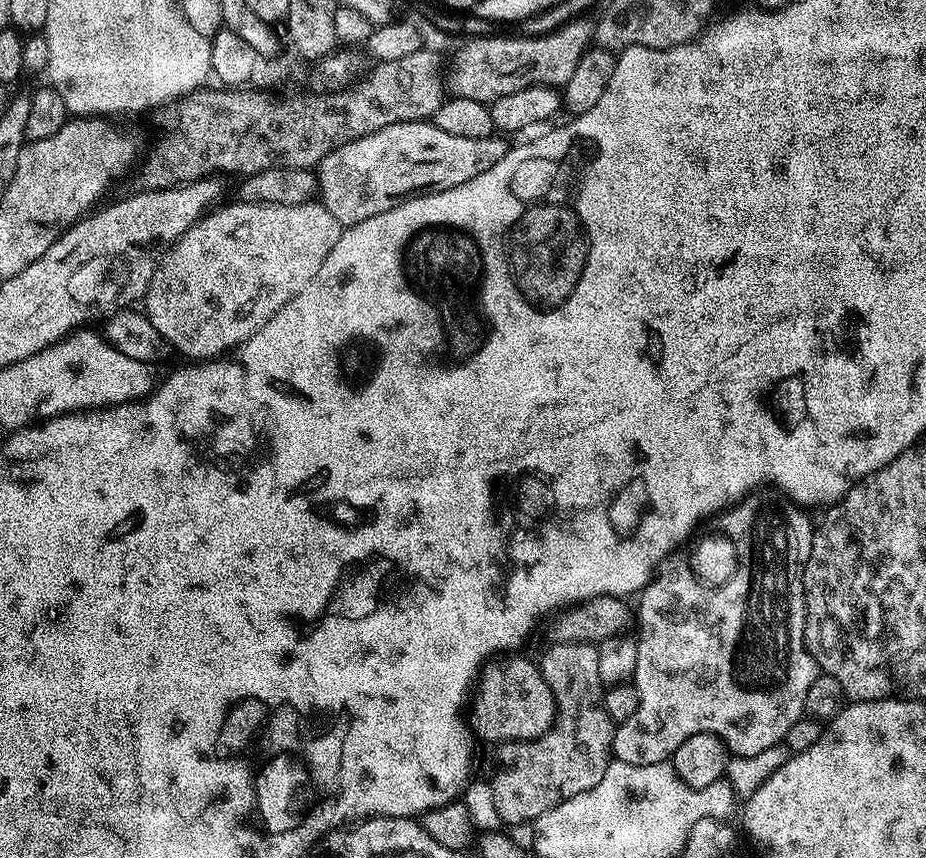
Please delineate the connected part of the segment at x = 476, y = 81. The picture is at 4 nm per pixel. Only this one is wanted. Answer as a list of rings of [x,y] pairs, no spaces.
[[[581,14],[574,20],[568,20],[560,28],[547,32],[544,36],[488,36],[481,34],[469,39],[469,44],[460,48],[460,73],[456,76],[455,95],[474,98],[474,102],[491,105],[498,98],[506,98],[506,94],[515,94],[518,90],[526,90],[535,84],[564,86],[570,78],[574,78],[574,70],[578,70],[578,62],[584,53],[593,47],[596,40],[596,20],[591,15]]]

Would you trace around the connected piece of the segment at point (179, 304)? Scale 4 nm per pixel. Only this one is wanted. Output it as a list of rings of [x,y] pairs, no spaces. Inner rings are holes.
[[[309,202],[298,206],[235,203],[225,203],[201,216],[198,223],[190,230],[186,230],[183,238],[164,253],[164,257],[161,258],[154,270],[154,278],[148,287],[148,294],[142,301],[143,311],[150,318],[150,322],[154,322],[154,330],[158,330],[158,334],[162,334],[162,338],[167,340],[177,353],[181,352],[182,355],[189,356],[187,359],[192,362],[207,362],[213,358],[223,357],[229,350],[239,348],[258,330],[262,330],[262,326],[266,326],[266,322],[270,322],[270,318],[274,318],[282,310],[282,306],[289,304],[293,296],[297,292],[301,292],[316,277],[326,254],[330,254],[334,242],[338,242],[342,231],[342,225],[338,222],[338,218],[334,218],[334,214],[330,214],[330,210],[326,210],[323,203],[320,202]]]

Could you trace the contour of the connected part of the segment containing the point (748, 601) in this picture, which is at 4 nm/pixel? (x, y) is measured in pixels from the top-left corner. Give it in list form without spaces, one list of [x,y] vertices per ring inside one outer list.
[[[765,490],[757,491],[755,494],[749,494],[744,497],[743,500],[739,501],[731,509],[732,516],[725,515],[724,528],[722,528],[723,535],[728,536],[734,542],[736,547],[736,573],[730,578],[730,582],[726,582],[718,590],[702,590],[702,585],[697,580],[695,574],[691,568],[688,567],[687,559],[683,555],[673,554],[667,556],[664,561],[660,564],[659,568],[656,569],[651,580],[648,581],[645,588],[641,588],[638,593],[638,599],[640,599],[640,605],[636,608],[636,620],[640,623],[640,632],[636,636],[636,645],[638,646],[638,662],[636,663],[636,671],[634,673],[634,683],[638,691],[638,710],[634,710],[634,714],[630,714],[630,718],[626,718],[626,722],[622,722],[612,733],[612,756],[622,762],[630,762],[634,766],[650,766],[651,764],[663,764],[674,754],[674,750],[682,742],[686,742],[686,738],[694,738],[694,734],[712,734],[720,739],[724,743],[724,747],[728,749],[729,753],[733,757],[740,756],[753,756],[754,754],[762,754],[762,750],[766,750],[770,746],[781,743],[786,734],[786,730],[790,730],[790,726],[794,726],[794,722],[798,722],[804,716],[804,703],[806,702],[806,693],[810,691],[810,685],[814,683],[814,678],[818,675],[818,665],[816,659],[814,659],[808,649],[804,646],[804,563],[810,558],[810,550],[812,549],[812,534],[814,531],[814,520],[811,520],[807,516],[805,509],[801,505],[797,504],[796,501],[792,500],[791,497],[784,494],[780,490],[774,490],[774,492],[764,492]]]

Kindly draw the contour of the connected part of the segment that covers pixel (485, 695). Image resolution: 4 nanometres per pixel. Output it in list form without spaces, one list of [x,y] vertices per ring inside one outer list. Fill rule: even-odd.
[[[502,658],[493,659],[491,662],[485,663],[481,667],[478,673],[478,679],[474,684],[474,694],[476,690],[476,697],[472,700],[472,724],[470,720],[470,728],[473,733],[476,732],[484,740],[489,740],[493,746],[499,746],[505,742],[511,742],[513,740],[533,740],[538,738],[546,732],[546,730],[552,728],[552,725],[556,723],[556,703],[554,702],[554,694],[548,689],[547,684],[544,683],[544,675],[540,673],[540,665],[535,659],[533,660],[498,660]]]

